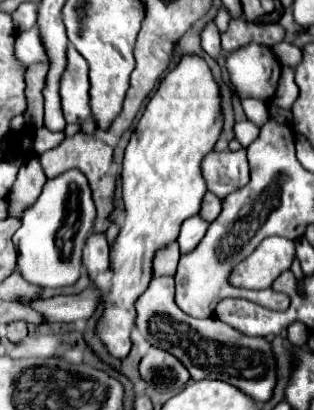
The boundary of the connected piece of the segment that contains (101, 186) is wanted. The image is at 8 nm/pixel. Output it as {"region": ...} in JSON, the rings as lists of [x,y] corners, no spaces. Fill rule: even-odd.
{"region":[[[76,133],[72,137],[68,137],[60,147],[54,147],[46,153],[38,155],[38,161],[44,169],[46,179],[54,179],[58,175],[62,175],[64,171],[70,169],[78,169],[86,175],[90,189],[92,189],[92,199],[96,203],[96,223],[94,223],[94,231],[96,233],[106,233],[108,229],[108,217],[114,211],[114,189],[116,189],[116,179],[110,175],[110,167],[112,167],[112,147],[108,147],[96,133],[94,135],[84,135],[84,133]]]}

